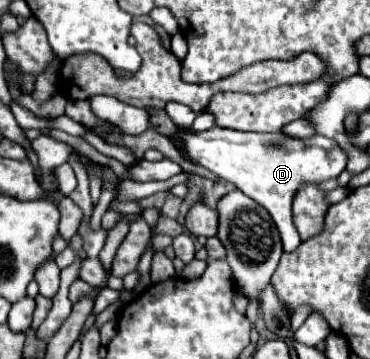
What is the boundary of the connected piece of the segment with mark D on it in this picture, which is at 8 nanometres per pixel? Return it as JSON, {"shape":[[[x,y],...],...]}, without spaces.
{"shape":[[[159,110],[159,114],[151,114],[151,128],[155,128],[159,134],[165,134],[169,138],[181,136],[185,140],[189,156],[197,164],[215,172],[221,180],[231,182],[243,194],[247,194],[257,204],[267,208],[281,232],[285,252],[293,252],[301,244],[291,214],[293,196],[307,184],[323,184],[331,178],[337,178],[347,166],[347,152],[341,146],[337,146],[335,140],[325,138],[321,134],[313,134],[311,138],[301,140],[301,138],[291,138],[283,132],[259,134],[259,132],[235,132],[223,128],[191,132],[189,128],[175,126],[171,118],[167,118],[165,110]]]}

